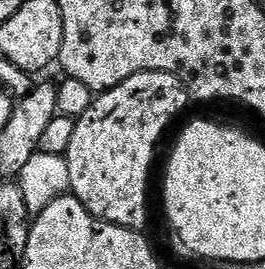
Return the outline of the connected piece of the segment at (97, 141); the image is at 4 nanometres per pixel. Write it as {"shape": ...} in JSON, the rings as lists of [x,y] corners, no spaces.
{"shape":[[[139,72],[134,78],[126,78],[108,92],[99,93],[93,99],[90,110],[82,114],[74,126],[74,138],[70,138],[67,162],[70,170],[70,192],[86,206],[94,218],[108,224],[129,228],[131,232],[143,233],[148,224],[148,175],[152,172],[152,159],[164,131],[172,119],[190,104],[187,88],[174,74],[165,72]]]}

